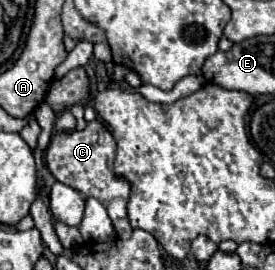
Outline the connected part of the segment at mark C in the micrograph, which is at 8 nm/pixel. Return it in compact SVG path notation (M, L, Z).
M90 121L82 131L54 131L46 149L46 165L60 183L84 193L84 197L98 199L106 207L118 237L128 239L132 235L132 227L126 213L130 183L114 173L114 155L116 141L110 131L100 121Z

